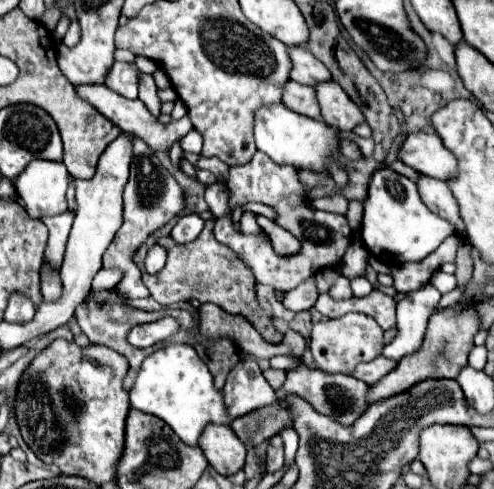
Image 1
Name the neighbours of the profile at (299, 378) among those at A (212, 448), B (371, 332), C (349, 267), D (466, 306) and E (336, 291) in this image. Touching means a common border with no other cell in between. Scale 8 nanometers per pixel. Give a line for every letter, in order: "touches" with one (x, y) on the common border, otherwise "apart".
A: apart
B: touches (334, 373)
C: apart
D: touches (366, 395)
E: apart

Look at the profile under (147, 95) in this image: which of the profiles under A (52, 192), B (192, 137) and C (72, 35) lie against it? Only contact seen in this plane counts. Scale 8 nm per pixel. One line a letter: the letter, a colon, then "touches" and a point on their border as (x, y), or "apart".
A: apart
B: apart
C: apart

